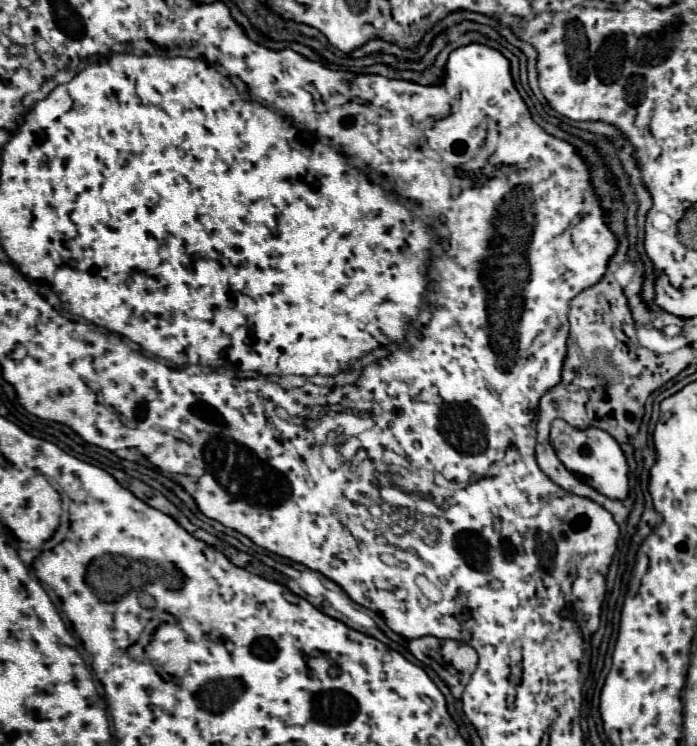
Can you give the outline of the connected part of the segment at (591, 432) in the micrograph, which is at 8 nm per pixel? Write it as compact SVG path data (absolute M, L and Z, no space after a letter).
M553 420L551 424L551 446L557 450L559 444L559 460L565 468L577 474L583 482L595 488L599 494L611 500L625 500L629 496L629 466L621 446L607 434L605 430L589 426L587 430L575 430L575 426L565 420Z

